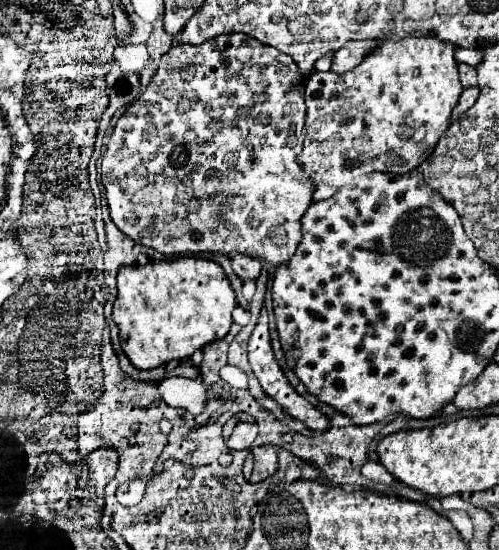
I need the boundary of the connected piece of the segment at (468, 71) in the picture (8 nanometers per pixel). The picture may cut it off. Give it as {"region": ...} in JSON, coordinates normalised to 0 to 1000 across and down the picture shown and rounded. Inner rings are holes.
{"region":[[[918,115],[918,133],[922,133],[922,151],[926,158],[950,158],[958,155],[958,140],[954,140],[954,125],[934,118],[934,115]]]}

